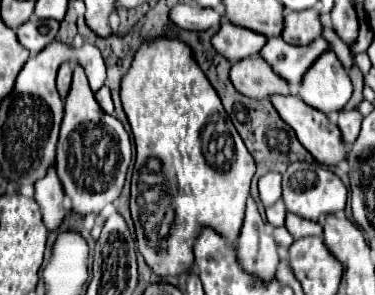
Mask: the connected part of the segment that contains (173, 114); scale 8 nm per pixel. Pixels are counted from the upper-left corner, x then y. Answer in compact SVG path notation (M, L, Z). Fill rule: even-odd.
M157 36L153 40L145 40L139 46L129 72L121 80L121 102L129 118L133 138L135 138L135 150L137 150L135 176L131 180L131 188L133 188L131 216L137 228L139 250L145 262L161 278L187 274L189 268L193 266L193 244L201 226L209 226L221 232L231 244L237 242L241 224L243 224L245 200L249 196L251 178L255 174L255 160L245 148L245 144L241 142L241 136L237 134L237 130L233 128L233 122L229 120L215 88L199 68L193 56L193 50L177 38ZM211 126L227 126L227 130L231 130L229 136L223 134L223 144L227 148L223 144L221 146L209 144L209 150L213 152L215 160L211 160L211 156L207 154L207 142L213 142L213 140L217 142L215 136L221 136L221 134L217 134L215 128Z

